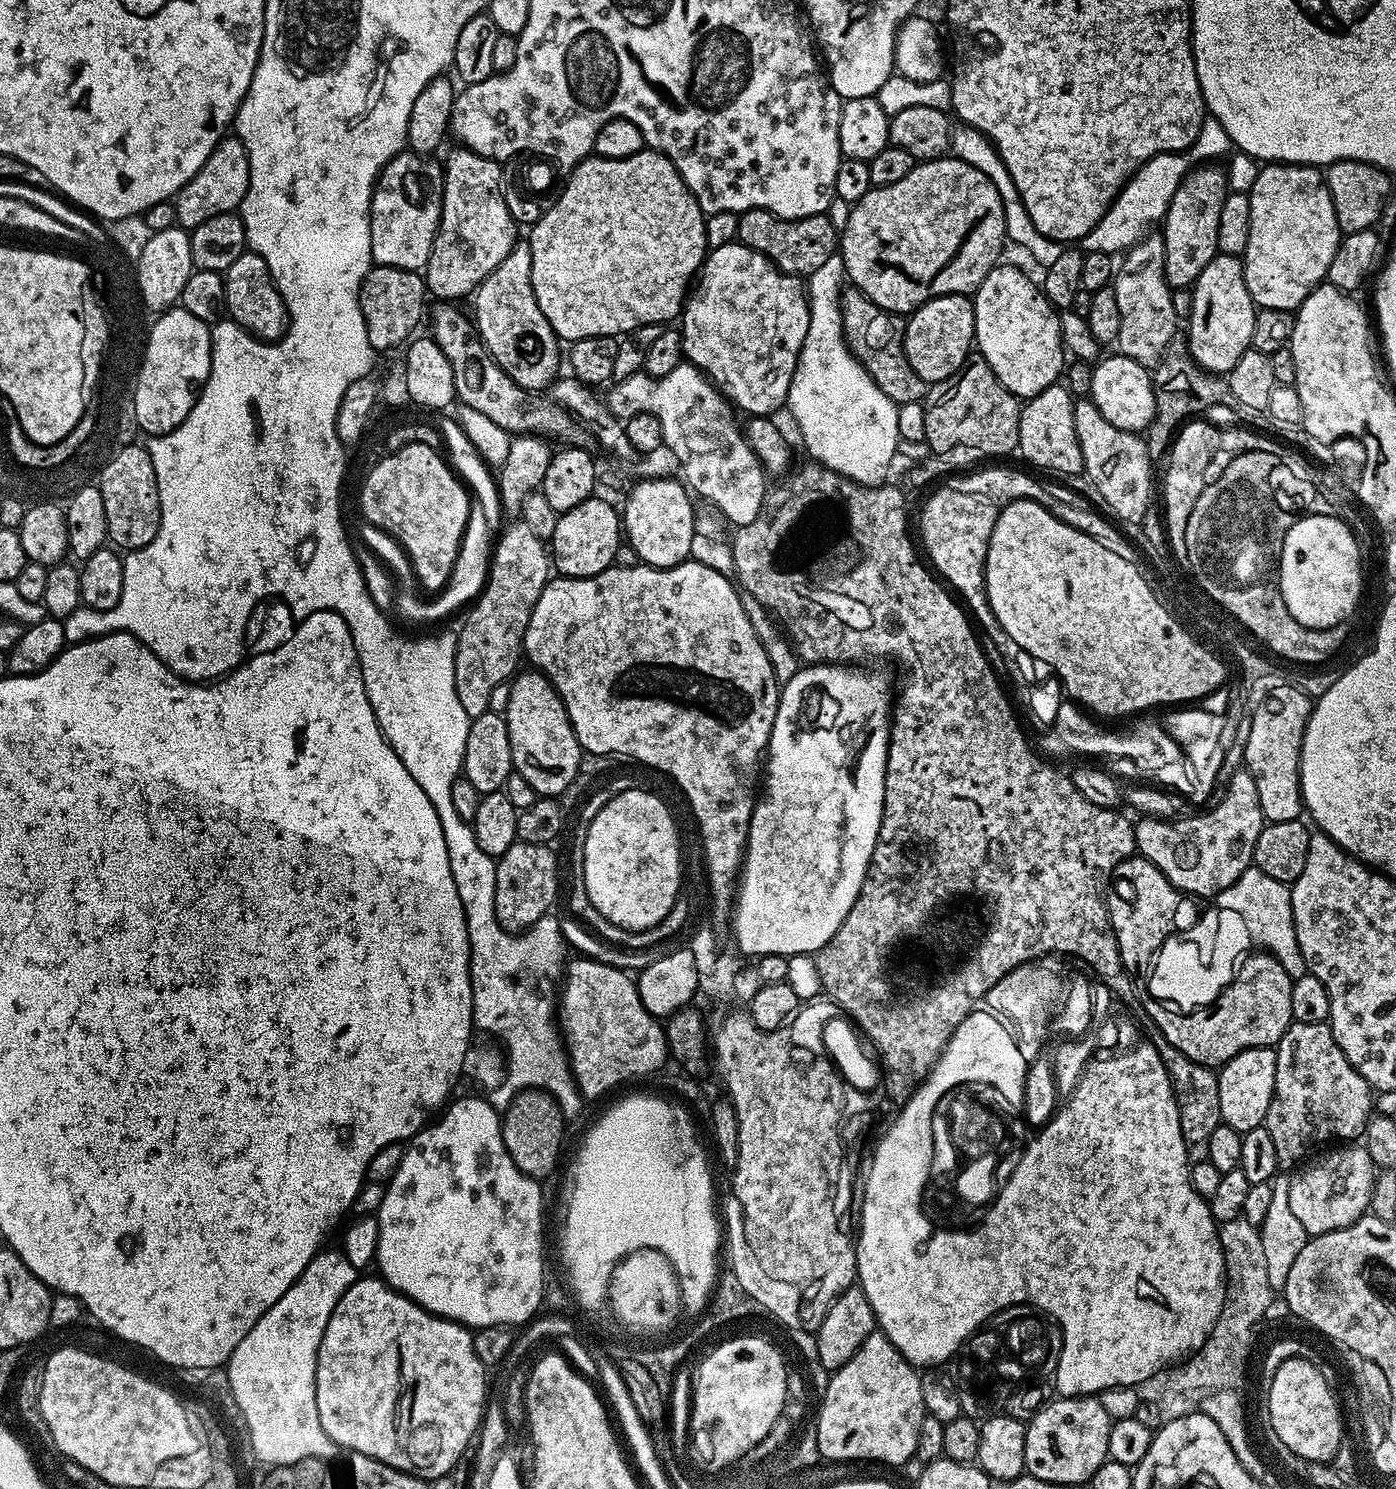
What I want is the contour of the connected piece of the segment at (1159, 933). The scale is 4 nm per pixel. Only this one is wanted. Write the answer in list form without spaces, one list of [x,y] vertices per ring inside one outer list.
[[[1133,854],[1113,870],[1106,899],[1112,933],[1116,935],[1124,967],[1132,974],[1143,973],[1151,965],[1156,951],[1163,946],[1164,939],[1173,931],[1172,919],[1180,908],[1182,893],[1164,877],[1158,866]]]

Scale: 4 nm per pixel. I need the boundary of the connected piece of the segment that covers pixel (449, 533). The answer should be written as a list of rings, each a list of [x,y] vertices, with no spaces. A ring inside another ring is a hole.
[[[416,443],[397,452],[388,452],[368,469],[368,477],[360,488],[360,512],[365,521],[388,532],[401,545],[412,564],[413,574],[421,589],[429,588],[436,594],[447,585],[452,567],[466,530],[470,492],[450,467],[443,455],[435,452],[432,444]]]

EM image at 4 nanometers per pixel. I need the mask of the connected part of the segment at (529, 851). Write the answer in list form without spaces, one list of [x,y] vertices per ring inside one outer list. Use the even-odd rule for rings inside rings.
[[[512,844],[496,860],[494,910],[502,927],[513,934],[539,925],[556,900],[556,856],[546,844]]]

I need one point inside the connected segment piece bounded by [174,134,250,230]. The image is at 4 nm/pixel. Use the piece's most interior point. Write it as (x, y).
(220, 186)

